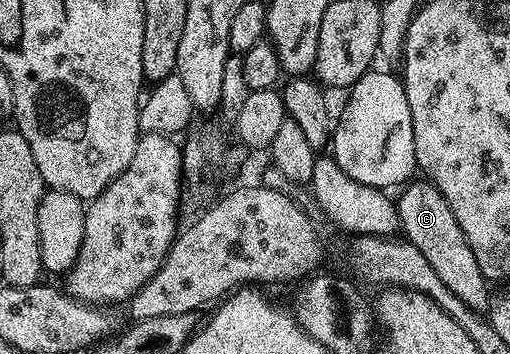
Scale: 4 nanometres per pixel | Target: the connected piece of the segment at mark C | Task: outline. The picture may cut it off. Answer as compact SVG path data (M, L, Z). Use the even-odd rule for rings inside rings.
M411 180L403 188L407 189L396 197L401 236L423 253L424 259L428 259L428 264L436 270L436 275L440 275L440 280L452 291L452 295L468 303L468 307L489 310L491 286L480 271L480 263L476 263L476 255L472 255L472 247L468 247L468 239L464 239L464 231L460 231L460 223L456 223L456 215L452 215L452 207L448 207L448 199L440 195L433 181L418 180Z

